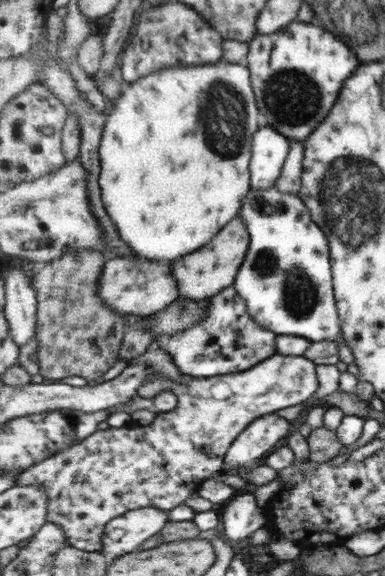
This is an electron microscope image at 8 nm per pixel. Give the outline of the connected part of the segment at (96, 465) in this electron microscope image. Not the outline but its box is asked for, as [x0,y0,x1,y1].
[17,354,320,552]

